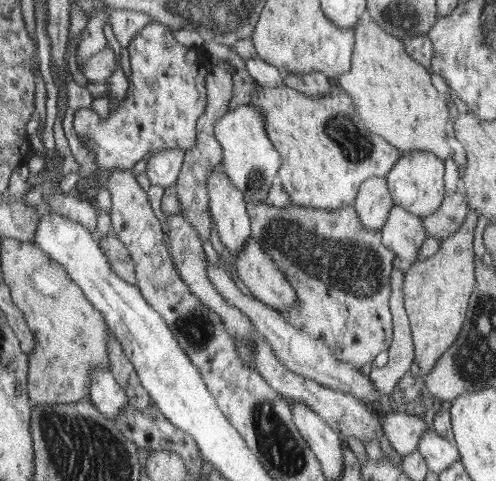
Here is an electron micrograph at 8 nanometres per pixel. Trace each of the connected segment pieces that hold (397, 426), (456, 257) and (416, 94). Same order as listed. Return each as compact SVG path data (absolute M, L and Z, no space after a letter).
M425 410L414 414L393 412L380 418L385 438L402 458L418 450L420 440L431 427Z
M467 208L464 225L452 236L442 239L440 248L429 259L406 265L403 278L405 311L410 320L414 340L414 358L422 377L432 372L443 354L455 344L462 332L471 294L478 286L474 280L472 228L478 222L478 212Z
M369 17L361 20L352 29L355 30L355 50L351 58L351 70L340 74L335 83L354 99L354 106L360 120L370 132L387 139L396 146L401 154L410 151L426 151L441 159L452 157L450 144L446 144L446 124L448 124L448 106L440 98L438 90L430 80L430 71L423 64L416 62L407 52L406 44L396 35L390 34Z

